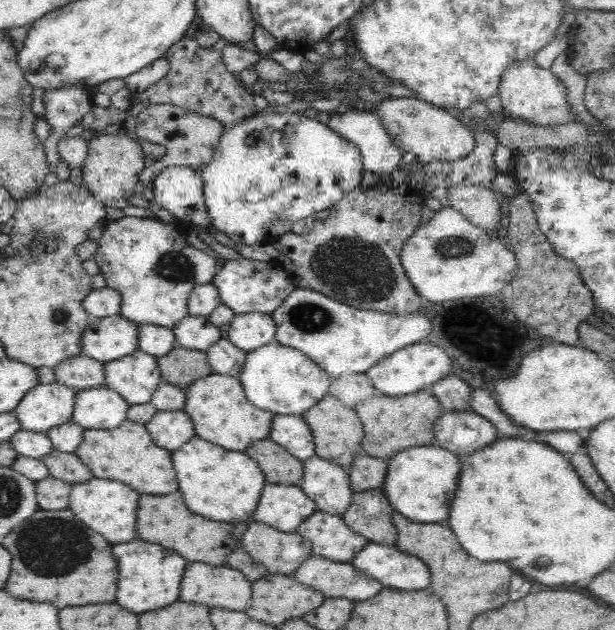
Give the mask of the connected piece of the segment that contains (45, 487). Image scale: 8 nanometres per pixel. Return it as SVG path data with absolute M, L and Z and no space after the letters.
M48 476L37 481L37 497L44 510L59 511L68 509L71 501L73 484L64 482L55 476Z

